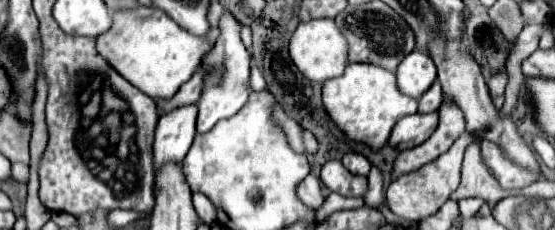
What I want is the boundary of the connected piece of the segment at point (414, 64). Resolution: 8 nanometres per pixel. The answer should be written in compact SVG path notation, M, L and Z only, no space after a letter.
M413 50L397 68L397 84L403 94L419 98L437 78L435 62L427 52Z

